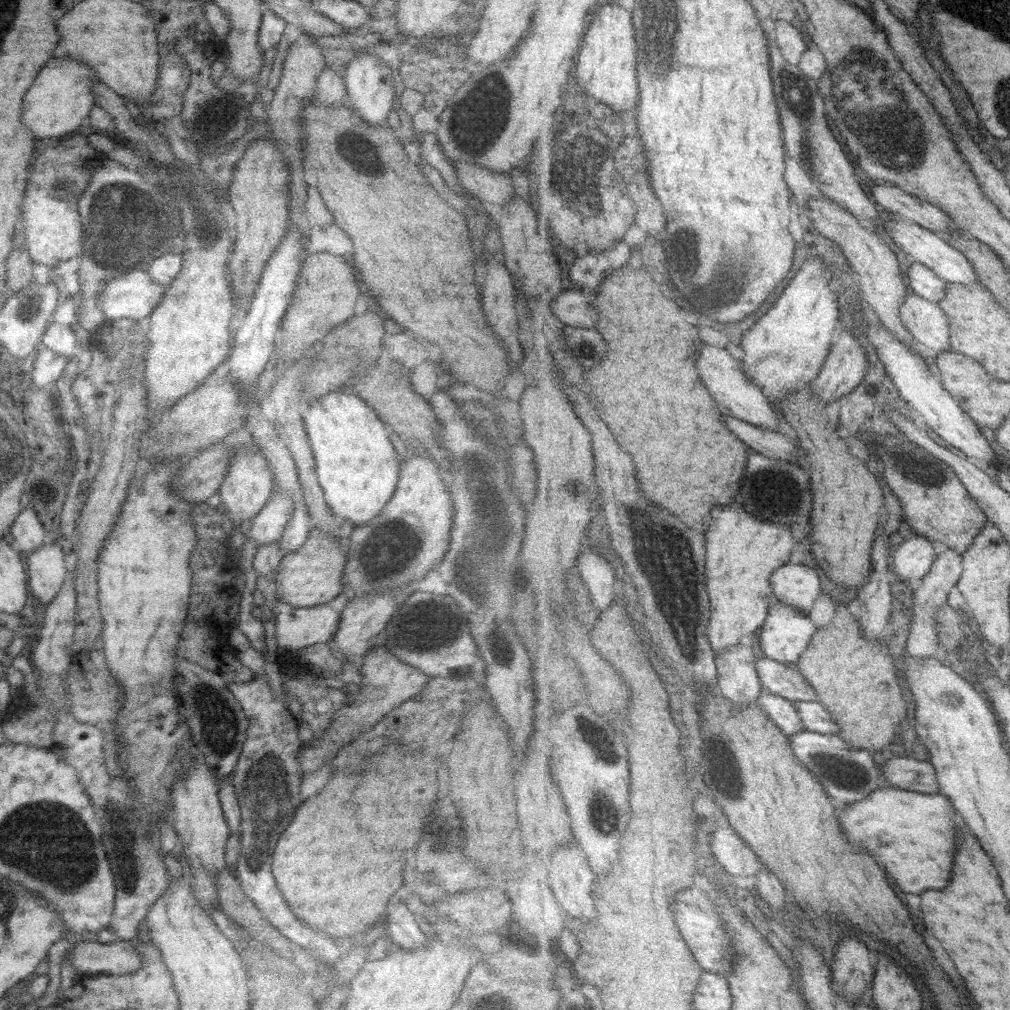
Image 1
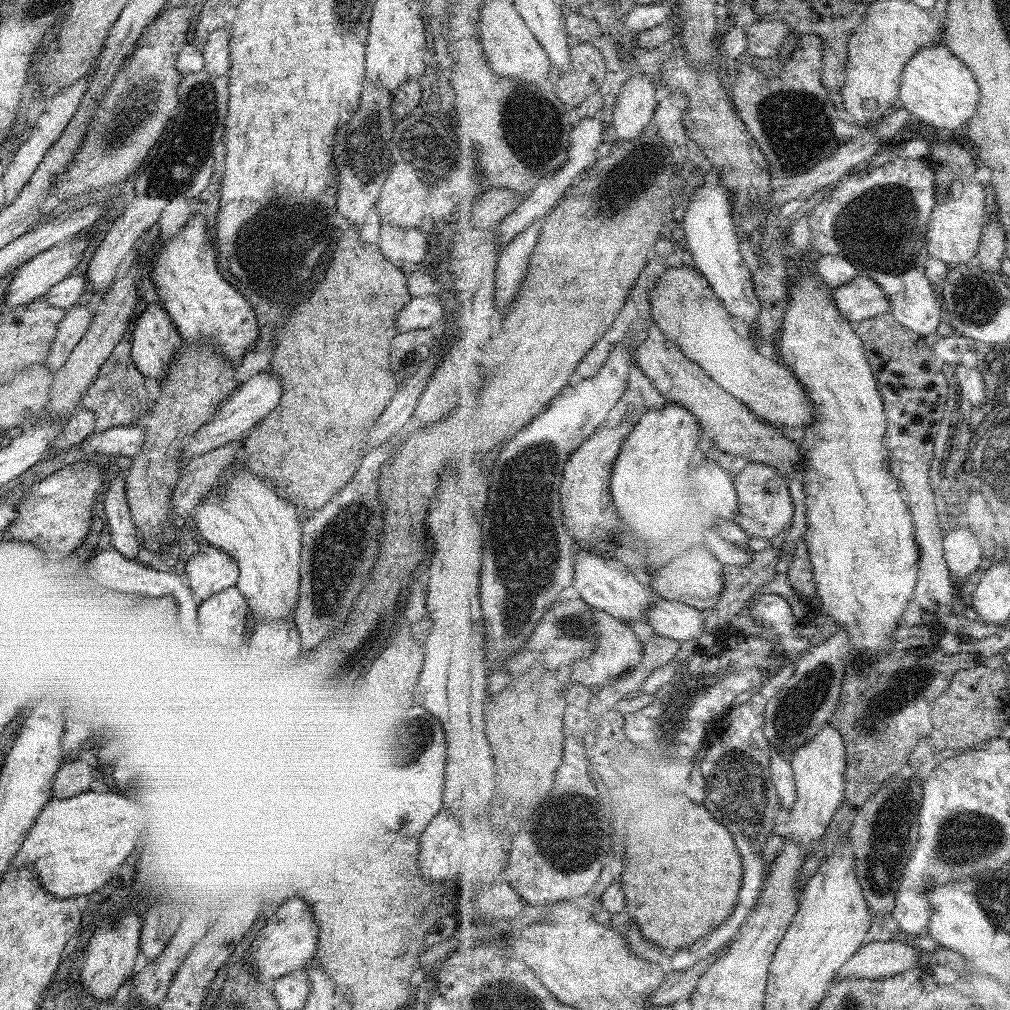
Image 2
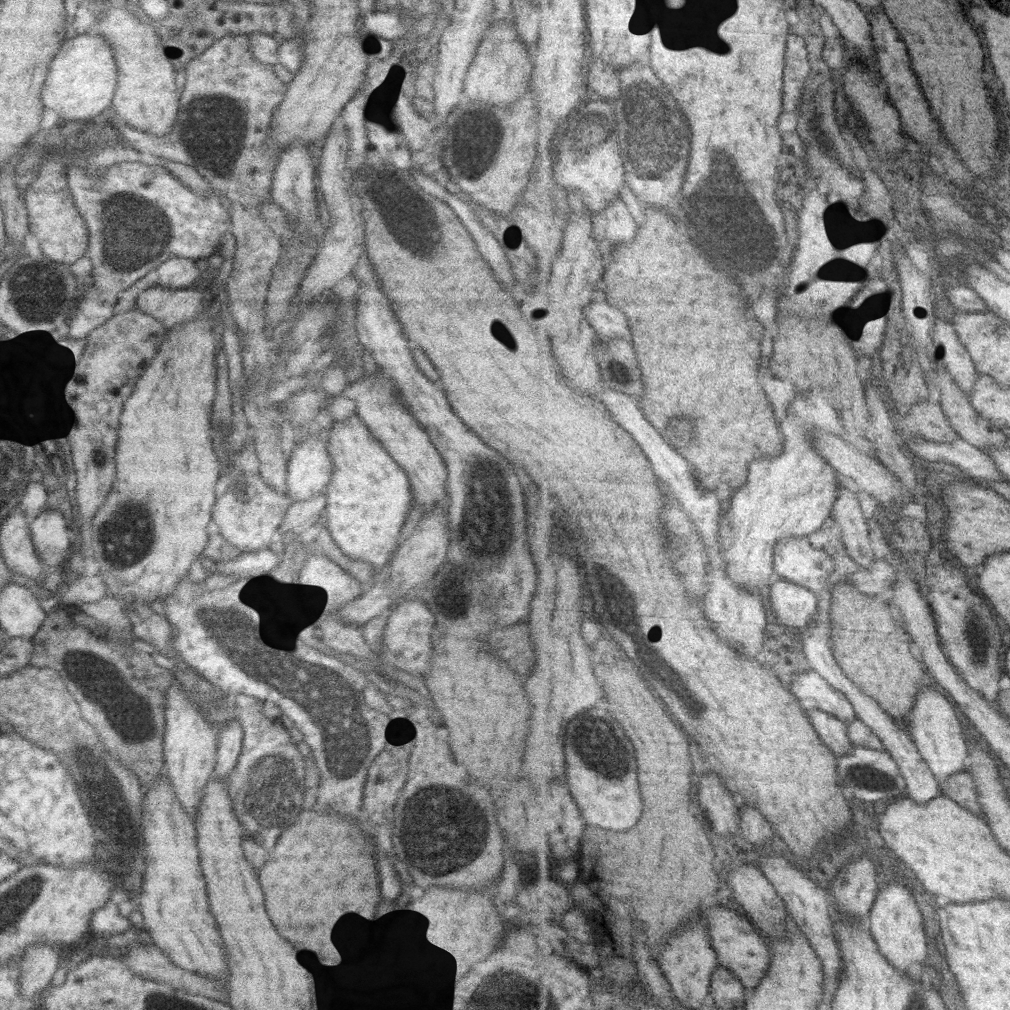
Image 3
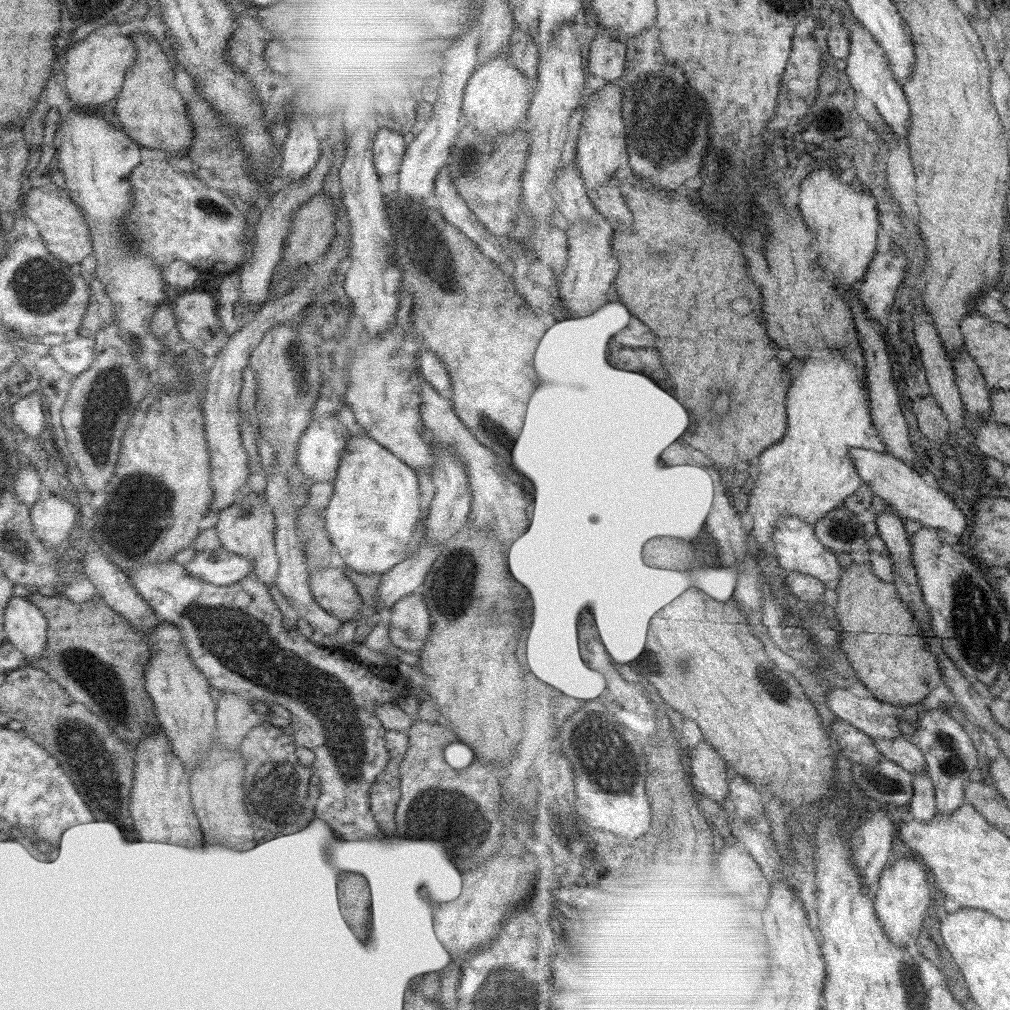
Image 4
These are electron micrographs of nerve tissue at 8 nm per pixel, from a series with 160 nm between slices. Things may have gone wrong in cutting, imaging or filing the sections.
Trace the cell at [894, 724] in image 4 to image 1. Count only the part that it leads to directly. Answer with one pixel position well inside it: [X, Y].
[778, 679]

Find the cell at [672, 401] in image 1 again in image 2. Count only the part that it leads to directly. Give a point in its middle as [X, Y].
[332, 354]

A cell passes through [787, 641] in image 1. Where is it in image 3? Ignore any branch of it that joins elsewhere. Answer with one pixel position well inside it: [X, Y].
[794, 605]

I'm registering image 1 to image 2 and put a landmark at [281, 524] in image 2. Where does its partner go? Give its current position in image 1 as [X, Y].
[728, 524]

